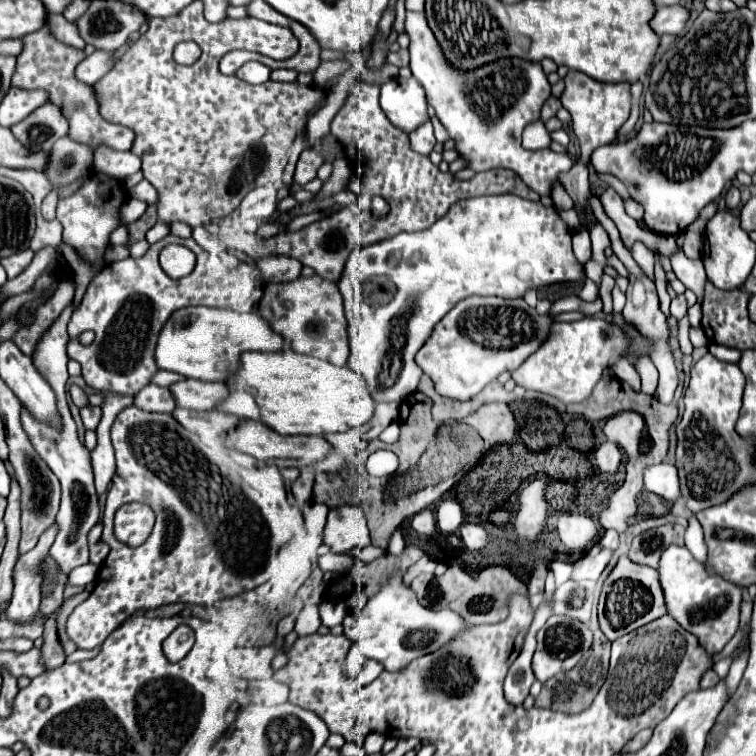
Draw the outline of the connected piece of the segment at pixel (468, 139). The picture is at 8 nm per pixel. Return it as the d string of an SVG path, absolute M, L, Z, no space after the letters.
M407 11L407 19L405 19L405 31L411 37L411 45L409 45L409 53L411 53L411 71L413 77L425 87L427 91L427 101L429 105L435 109L439 121L443 123L443 127L447 129L449 137L455 141L455 151L459 153L459 157L467 163L469 169L473 169L475 173L479 171L489 171L495 167L503 167L503 169L511 169L515 171L535 193L543 195L551 195L553 185L559 183L559 175L571 171L573 167L573 159L568 152L557 153L551 149L543 149L539 151L525 151L521 147L521 133L523 129L539 119L539 111L543 101L551 95L551 85L547 81L547 75L541 69L541 63L535 61L525 61L525 59L515 59L515 57L507 57L507 59L497 59L491 63L485 63L477 69L455 69L451 65L451 61L447 61L439 41L435 39L425 13L413 13Z

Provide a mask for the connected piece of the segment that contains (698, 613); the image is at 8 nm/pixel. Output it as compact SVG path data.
M671 545L659 561L659 577L665 591L665 603L673 619L693 633L707 653L719 653L735 635L741 615L741 587L709 573L703 563L695 561L685 547Z

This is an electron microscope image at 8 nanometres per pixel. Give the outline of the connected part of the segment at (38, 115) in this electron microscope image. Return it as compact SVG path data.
M47 103L35 109L27 119L13 125L15 137L31 151L47 151L53 143L69 131L69 123L61 113L61 107Z

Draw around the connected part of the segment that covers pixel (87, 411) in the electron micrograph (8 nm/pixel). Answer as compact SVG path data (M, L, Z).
M85 405L85 407L81 407L81 419L83 419L83 425L87 429L95 431L95 427L97 427L97 423L101 419L101 409L93 407L93 405Z

